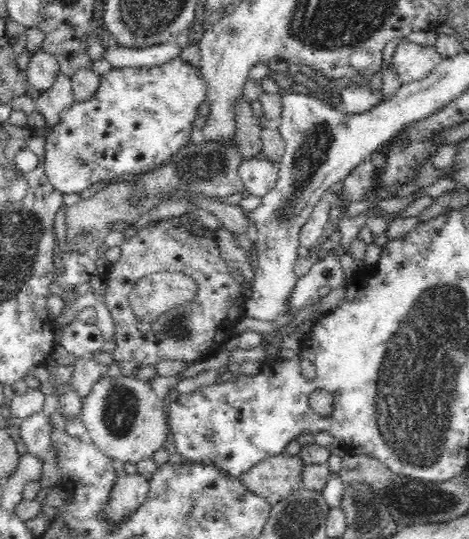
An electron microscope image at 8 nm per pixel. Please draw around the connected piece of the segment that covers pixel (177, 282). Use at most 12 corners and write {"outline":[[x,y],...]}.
{"outline":[[174,271],[143,276],[129,294],[142,322],[194,300],[195,280]]}

